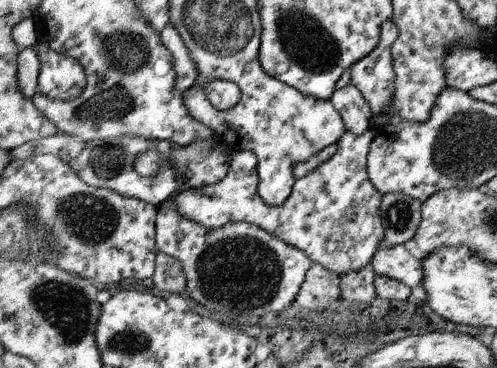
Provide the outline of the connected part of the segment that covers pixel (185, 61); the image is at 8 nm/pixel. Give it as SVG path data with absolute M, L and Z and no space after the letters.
M172 25L162 32L163 44L171 52L171 60L175 67L175 92L182 93L190 89L198 80L199 72L191 54L179 32Z

